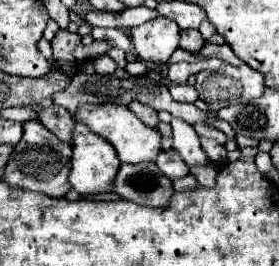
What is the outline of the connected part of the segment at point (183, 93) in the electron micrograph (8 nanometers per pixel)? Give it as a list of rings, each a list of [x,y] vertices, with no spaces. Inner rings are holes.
[[[173,84],[169,90],[171,90],[173,100],[179,100],[179,102],[195,102],[197,100],[197,94],[195,94],[193,86],[187,86],[187,84],[177,86],[177,84]]]

